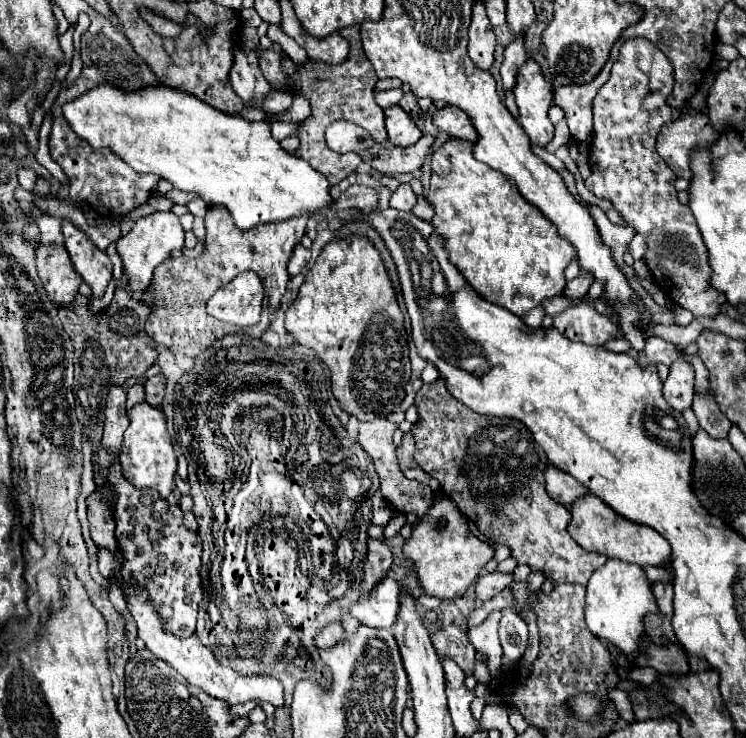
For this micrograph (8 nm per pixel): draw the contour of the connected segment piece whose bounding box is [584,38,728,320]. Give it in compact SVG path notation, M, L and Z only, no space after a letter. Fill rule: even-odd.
M632 38L622 46L610 80L594 100L596 134L588 158L592 174L584 184L596 198L610 200L624 224L646 238L648 248L642 260L666 296L680 308L690 310L694 320L716 318L728 300L710 284L712 268L702 234L688 206L682 206L676 198L676 176L654 150L660 128L680 116L678 108L666 104L672 86L672 64L652 42Z

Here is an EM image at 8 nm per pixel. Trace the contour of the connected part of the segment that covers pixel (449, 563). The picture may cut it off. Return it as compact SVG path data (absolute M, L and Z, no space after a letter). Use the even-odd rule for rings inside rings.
M442 498L436 500L430 506L428 514L418 522L418 526L414 526L412 538L408 538L404 544L404 554L416 564L416 572L424 592L428 596L444 600L458 598L468 590L478 572L486 566L486 562L492 560L494 546L474 536L470 532L468 518L458 510L458 506L450 498Z

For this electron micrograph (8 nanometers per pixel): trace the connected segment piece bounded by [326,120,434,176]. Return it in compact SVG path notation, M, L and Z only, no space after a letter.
M336 120L336 122L332 122L332 124L326 128L326 144L328 144L330 150L334 150L334 152L338 152L338 154L356 152L356 154L362 156L362 160L364 160L370 168L374 168L374 170L378 170L378 172L384 172L384 174L390 174L390 176L392 176L392 174L408 174L408 172L418 170L418 168L424 164L424 158L426 158L430 146L432 146L432 142L434 142L434 136L428 136L428 134L424 134L416 144L406 146L406 148L400 148L400 146L392 144L390 140L386 140L386 142L376 142L362 126L352 124L352 122L348 122L348 120Z

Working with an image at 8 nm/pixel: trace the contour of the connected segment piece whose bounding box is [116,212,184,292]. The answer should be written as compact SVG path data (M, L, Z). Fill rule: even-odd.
M154 212L150 216L138 218L128 234L124 234L118 240L118 254L122 258L124 270L130 274L130 286L132 292L144 292L150 286L154 268L166 260L170 250L182 250L184 248L184 230L180 226L180 220L172 212Z

